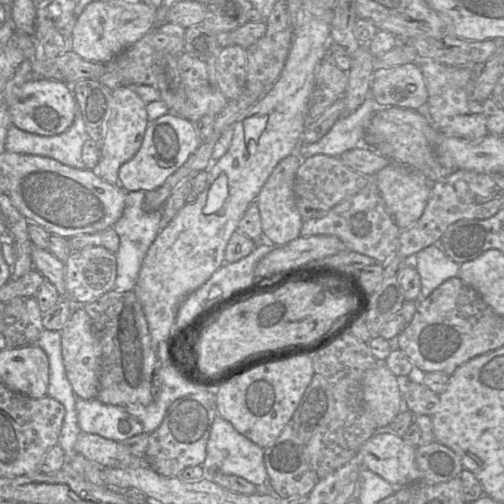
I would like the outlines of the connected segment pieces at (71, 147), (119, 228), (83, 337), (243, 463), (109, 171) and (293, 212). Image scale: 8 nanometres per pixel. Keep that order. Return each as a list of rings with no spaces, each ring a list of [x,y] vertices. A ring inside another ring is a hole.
[[[77,104],[77,113],[72,125],[60,134],[44,136],[21,130],[14,125],[10,126],[5,151],[50,157],[73,168],[87,169],[82,160],[82,147],[89,138]]]
[[[126,191],[126,204],[120,219],[113,225],[113,229],[120,238],[118,251],[115,253],[117,261],[117,276],[114,290],[133,291],[144,257],[162,229],[161,210],[145,212],[142,208],[146,191]]]
[[[83,307],[72,312],[61,330],[61,344],[66,375],[74,394],[84,400],[96,398],[100,387],[101,346],[94,332],[92,320]]]
[[[217,415],[211,427],[206,446],[206,459],[203,464],[208,472],[220,472],[225,475],[236,475],[244,478],[256,487],[264,487],[268,478],[264,463],[264,449],[240,434],[231,423]]]
[[[121,86],[112,91],[110,114],[105,125],[101,157],[96,168],[98,175],[108,183],[118,183],[118,171],[121,165],[129,161],[140,149],[144,134],[150,123],[146,103],[127,86]]]
[[[297,152],[282,159],[272,171],[255,200],[260,212],[263,234],[278,246],[283,246],[300,236],[303,219],[295,203],[293,184],[301,160]]]

